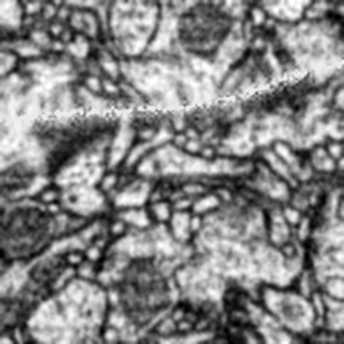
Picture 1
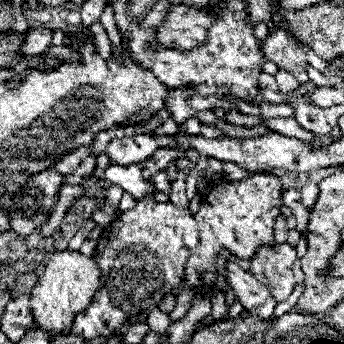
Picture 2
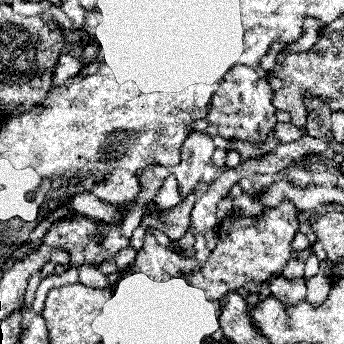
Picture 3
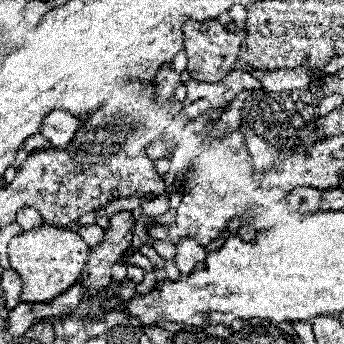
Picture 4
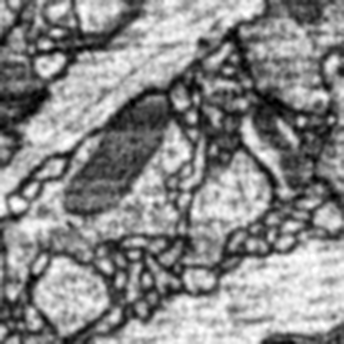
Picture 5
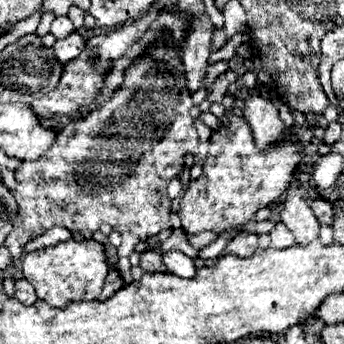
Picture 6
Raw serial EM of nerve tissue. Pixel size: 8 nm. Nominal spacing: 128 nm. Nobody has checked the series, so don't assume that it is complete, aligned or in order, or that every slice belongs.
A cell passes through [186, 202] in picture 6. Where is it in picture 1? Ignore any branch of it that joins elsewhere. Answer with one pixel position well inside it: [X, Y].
[233, 254]

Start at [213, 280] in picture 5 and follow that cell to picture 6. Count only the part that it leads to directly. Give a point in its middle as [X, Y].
[178, 263]

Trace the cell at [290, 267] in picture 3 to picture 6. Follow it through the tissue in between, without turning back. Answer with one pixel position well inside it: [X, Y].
[282, 239]

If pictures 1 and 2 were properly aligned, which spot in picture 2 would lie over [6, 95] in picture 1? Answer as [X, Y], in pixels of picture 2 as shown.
[22, 71]

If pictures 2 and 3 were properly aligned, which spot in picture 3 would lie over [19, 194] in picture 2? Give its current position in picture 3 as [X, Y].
[28, 236]

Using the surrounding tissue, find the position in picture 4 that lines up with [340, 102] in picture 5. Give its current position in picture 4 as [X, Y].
[333, 85]

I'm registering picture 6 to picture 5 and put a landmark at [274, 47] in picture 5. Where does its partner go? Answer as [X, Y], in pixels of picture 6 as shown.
[282, 38]

